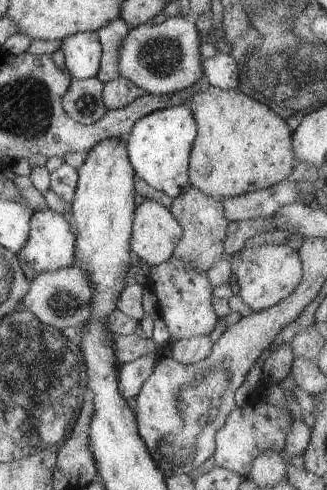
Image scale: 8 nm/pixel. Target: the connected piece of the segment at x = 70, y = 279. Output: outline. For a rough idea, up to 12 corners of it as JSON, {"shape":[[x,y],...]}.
{"shape":[[77,265],[39,272],[20,309],[63,331],[91,318]]}

